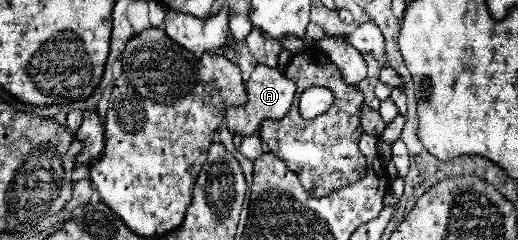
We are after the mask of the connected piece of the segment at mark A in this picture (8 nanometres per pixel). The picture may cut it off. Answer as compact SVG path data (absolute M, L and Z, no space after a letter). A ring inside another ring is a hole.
M259 64L253 70L245 88L247 88L247 98L249 98L245 108L229 108L229 112L227 112L229 132L237 134L237 136L243 136L243 138L255 134L259 130L261 122L267 120L267 118L269 120L281 120L289 112L289 108L293 104L293 98L295 98L295 84L289 78L283 76L283 70L269 68L269 66L263 66L263 64Z

